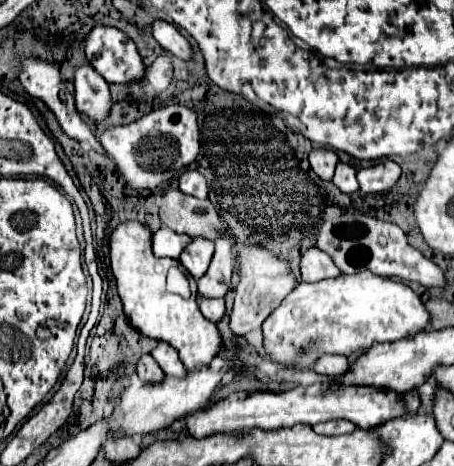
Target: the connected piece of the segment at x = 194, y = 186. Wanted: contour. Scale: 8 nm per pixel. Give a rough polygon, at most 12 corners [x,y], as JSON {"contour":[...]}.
{"contour":[[198,170],[180,176],[180,190],[196,198],[208,198],[208,184]]}

